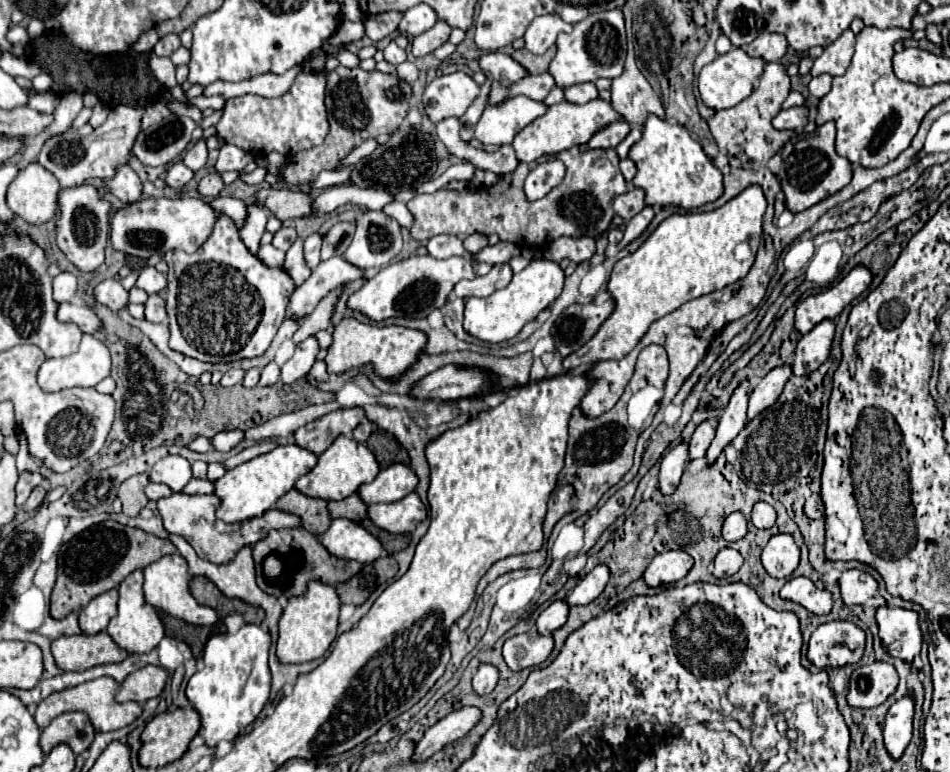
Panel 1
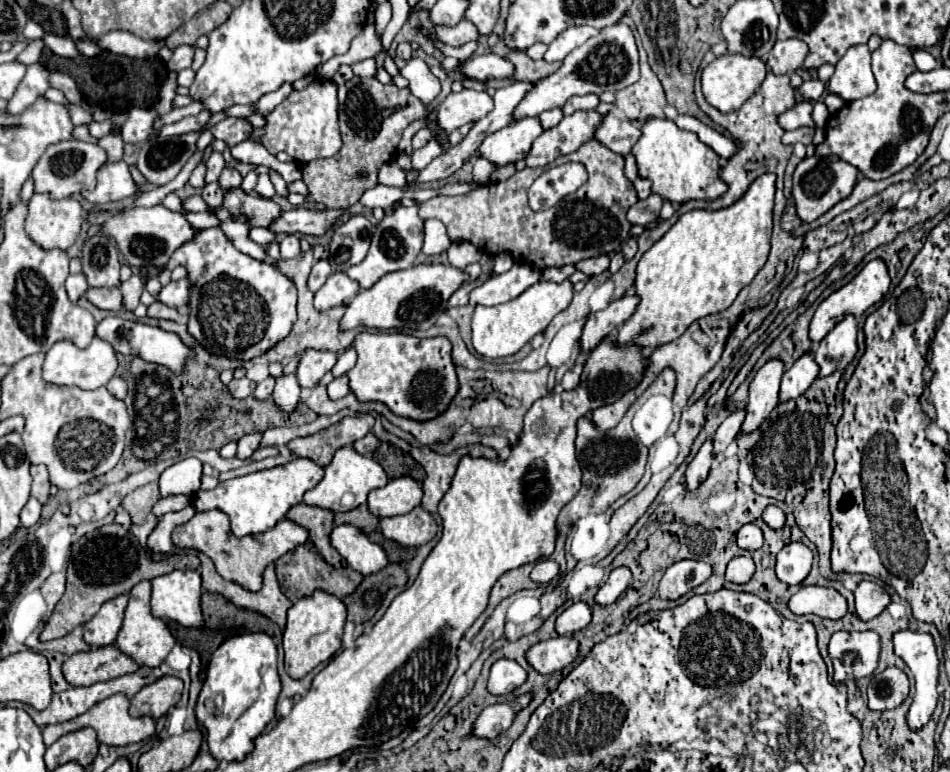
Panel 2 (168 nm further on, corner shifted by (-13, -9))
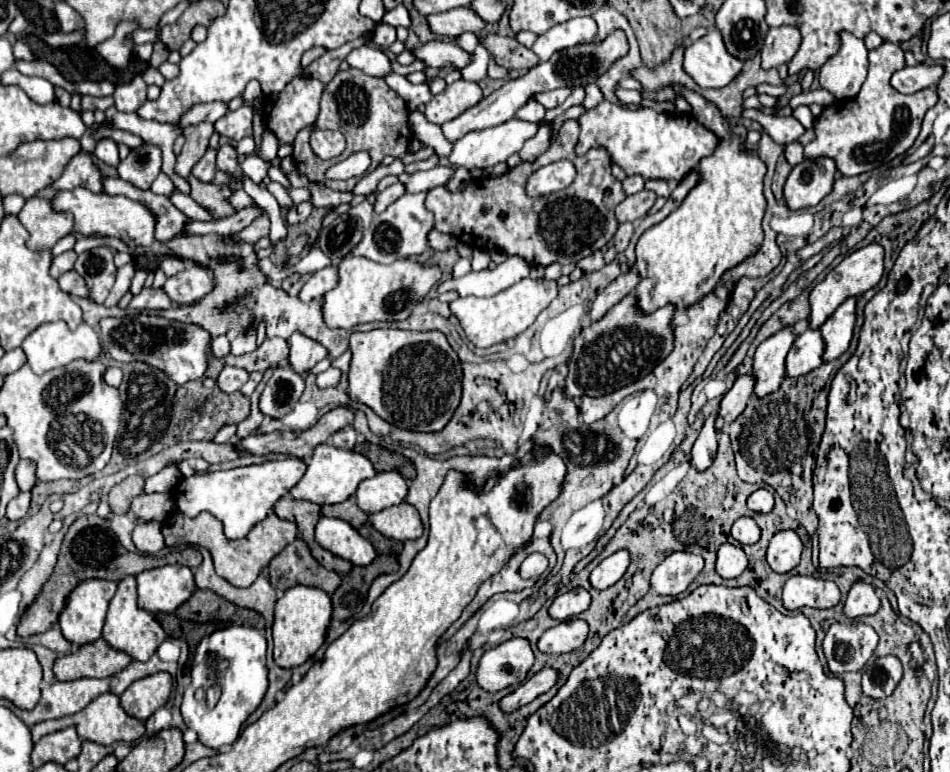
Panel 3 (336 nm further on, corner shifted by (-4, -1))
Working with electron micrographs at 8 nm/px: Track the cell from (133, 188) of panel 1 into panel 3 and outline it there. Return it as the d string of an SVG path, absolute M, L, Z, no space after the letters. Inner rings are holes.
M105 119L103 123L93 123L89 129L86 129L85 135L81 137L81 151L79 151L79 155L75 155L69 161L69 165L65 167L65 173L51 185L53 189L63 191L63 189L87 187L93 193L101 193L103 191L103 173L93 161L96 141L91 135L101 125L103 127L111 127L109 119Z

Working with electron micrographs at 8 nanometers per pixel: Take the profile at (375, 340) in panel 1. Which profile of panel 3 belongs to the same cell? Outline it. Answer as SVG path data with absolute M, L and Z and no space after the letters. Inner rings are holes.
M353 331L349 337L349 349L353 359L351 353L345 351L339 359L331 359L331 365L343 371L339 383L343 389L349 379L347 391L353 401L369 405L379 417L399 429L439 431L447 425L461 399L463 371L457 353L441 331Z

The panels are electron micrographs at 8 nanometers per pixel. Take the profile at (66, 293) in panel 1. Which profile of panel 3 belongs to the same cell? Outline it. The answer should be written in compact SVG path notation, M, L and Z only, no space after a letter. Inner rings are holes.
M65 251L65 253L61 253L59 257L55 257L55 259L53 259L53 265L51 265L51 277L57 279L57 277L61 277L63 273L71 271L75 259L77 259L75 251Z

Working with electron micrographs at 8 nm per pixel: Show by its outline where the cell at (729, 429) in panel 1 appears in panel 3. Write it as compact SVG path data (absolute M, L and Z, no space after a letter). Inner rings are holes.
M785 327L757 347L751 369L751 375L755 375L755 397L765 397L779 389L785 377L785 355L791 349L795 337L795 329Z

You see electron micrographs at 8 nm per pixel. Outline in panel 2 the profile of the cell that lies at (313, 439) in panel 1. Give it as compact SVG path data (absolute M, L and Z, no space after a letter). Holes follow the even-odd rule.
M362 415L362 417L344 417L342 421L330 425L324 431L318 431L316 435L310 437L300 437L300 439L292 439L286 447L298 455L298 457L306 457L312 459L316 465L326 467L332 459L332 455L344 447L344 445L352 445L354 441L362 439L366 433L370 433L374 425L374 417L372 415Z

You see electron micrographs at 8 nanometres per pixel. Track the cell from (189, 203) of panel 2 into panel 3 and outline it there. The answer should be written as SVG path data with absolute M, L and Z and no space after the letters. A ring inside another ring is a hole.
M161 173L161 175L159 175L155 181L153 181L151 191L155 191L155 193L159 193L159 195L169 197L169 195L173 195L175 185L173 185L173 181L171 181L171 179L169 179L165 173Z

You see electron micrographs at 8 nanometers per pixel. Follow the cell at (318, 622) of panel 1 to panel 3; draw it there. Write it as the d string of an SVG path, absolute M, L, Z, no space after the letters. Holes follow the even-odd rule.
M295 585L285 591L277 601L277 613L273 623L273 657L279 667L293 669L303 665L323 645L325 633L331 621L331 599L325 591L307 585Z

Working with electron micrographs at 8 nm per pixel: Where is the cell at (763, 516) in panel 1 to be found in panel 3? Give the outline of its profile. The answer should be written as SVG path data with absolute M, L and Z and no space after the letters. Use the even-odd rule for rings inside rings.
M757 489L749 495L747 507L755 513L769 513L773 509L773 495L767 489Z

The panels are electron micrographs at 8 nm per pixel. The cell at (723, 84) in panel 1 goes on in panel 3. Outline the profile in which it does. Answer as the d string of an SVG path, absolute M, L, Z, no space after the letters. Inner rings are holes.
M717 29L709 31L695 45L685 49L683 69L695 79L695 83L703 89L719 89L727 87L735 75L743 69L743 61L735 59L723 47L723 37Z

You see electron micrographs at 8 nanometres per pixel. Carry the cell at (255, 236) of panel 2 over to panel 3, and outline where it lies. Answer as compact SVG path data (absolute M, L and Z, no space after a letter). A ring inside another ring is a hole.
M175 191L175 193L171 195L171 203L173 203L179 211L183 211L189 219L213 221L213 217L211 217L211 215L207 215L207 209L205 209L205 207L199 207L199 203L195 203L189 195L183 195L183 193Z

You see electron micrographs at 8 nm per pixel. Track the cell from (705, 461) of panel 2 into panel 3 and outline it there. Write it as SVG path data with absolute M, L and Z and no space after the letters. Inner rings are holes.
M715 415L707 417L703 429L691 449L691 463L697 471L705 471L711 467L717 451L717 431L715 431Z

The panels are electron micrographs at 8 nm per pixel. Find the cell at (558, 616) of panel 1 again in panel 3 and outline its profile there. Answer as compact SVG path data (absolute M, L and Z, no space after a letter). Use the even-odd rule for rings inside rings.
M577 587L577 589L567 591L565 595L559 595L551 603L549 615L557 621L567 621L567 619L573 619L579 613L583 613L589 607L589 603L591 603L591 595L583 587Z

